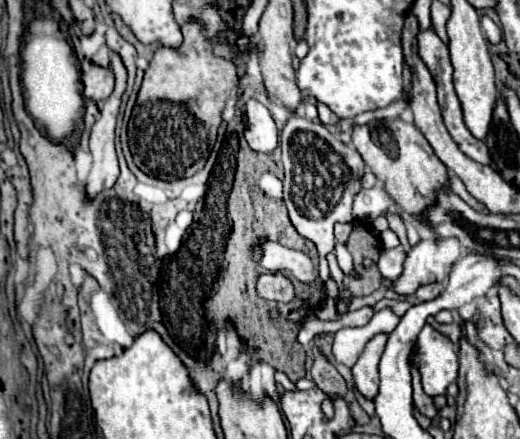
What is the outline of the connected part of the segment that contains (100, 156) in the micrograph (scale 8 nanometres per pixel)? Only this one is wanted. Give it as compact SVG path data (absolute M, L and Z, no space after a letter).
M118 53L112 55L112 63L110 63L114 75L116 75L116 87L112 91L112 95L108 99L104 99L100 103L100 119L94 123L92 127L92 133L90 133L90 153L94 157L94 163L92 163L92 169L90 169L90 175L88 175L88 185L86 185L86 191L88 191L88 197L94 197L98 191L102 189L108 189L116 183L118 175L120 175L120 167L118 167L118 157L116 157L116 147L114 147L114 129L116 129L116 117L118 117L118 111L120 111L120 97L122 93L126 91L127 87L127 70L120 59Z

